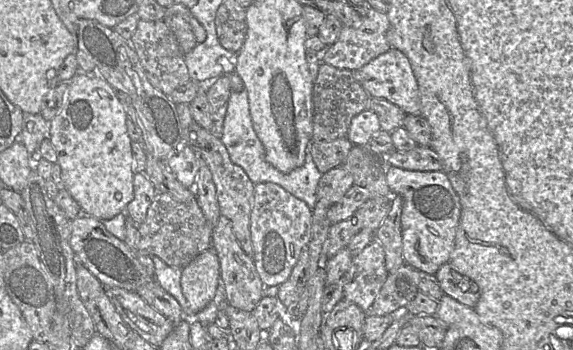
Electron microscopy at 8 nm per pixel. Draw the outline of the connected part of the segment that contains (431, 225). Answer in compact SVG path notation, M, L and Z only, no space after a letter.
M388 165L386 181L392 195L402 198L401 234L404 262L434 274L449 262L461 219L459 196L443 171L416 171Z

